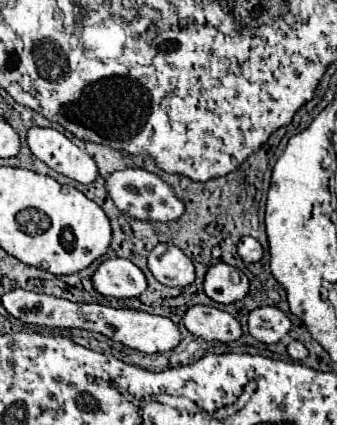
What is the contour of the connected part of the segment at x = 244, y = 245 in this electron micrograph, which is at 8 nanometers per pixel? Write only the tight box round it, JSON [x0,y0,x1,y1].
[237,236,263,264]

